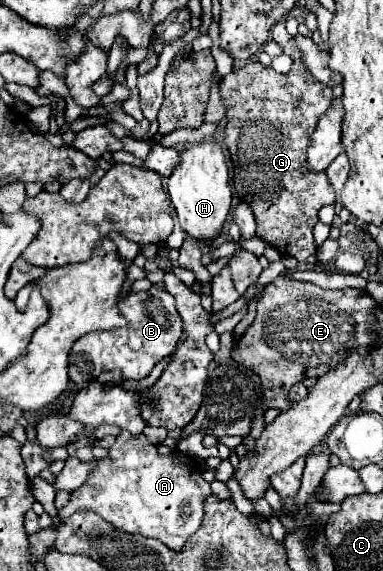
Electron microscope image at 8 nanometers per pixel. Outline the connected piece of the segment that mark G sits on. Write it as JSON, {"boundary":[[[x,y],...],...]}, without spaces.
{"boundary":[[[279,21],[271,33],[273,41],[279,43],[279,47],[293,59],[293,67],[289,73],[277,73],[271,67],[249,63],[235,71],[231,71],[227,77],[221,79],[219,93],[223,99],[223,105],[227,109],[227,127],[225,127],[225,143],[231,153],[233,161],[233,185],[241,201],[247,201],[255,213],[257,221],[257,237],[261,237],[265,243],[273,245],[277,251],[285,251],[287,255],[295,257],[301,267],[317,265],[317,245],[313,239],[313,227],[319,221],[317,213],[325,203],[335,201],[335,189],[331,187],[327,175],[323,171],[309,171],[307,167],[307,145],[309,137],[319,121],[319,115],[327,111],[331,105],[333,93],[331,87],[319,83],[303,63],[303,53],[297,47],[295,39],[285,31],[285,21]]]}

